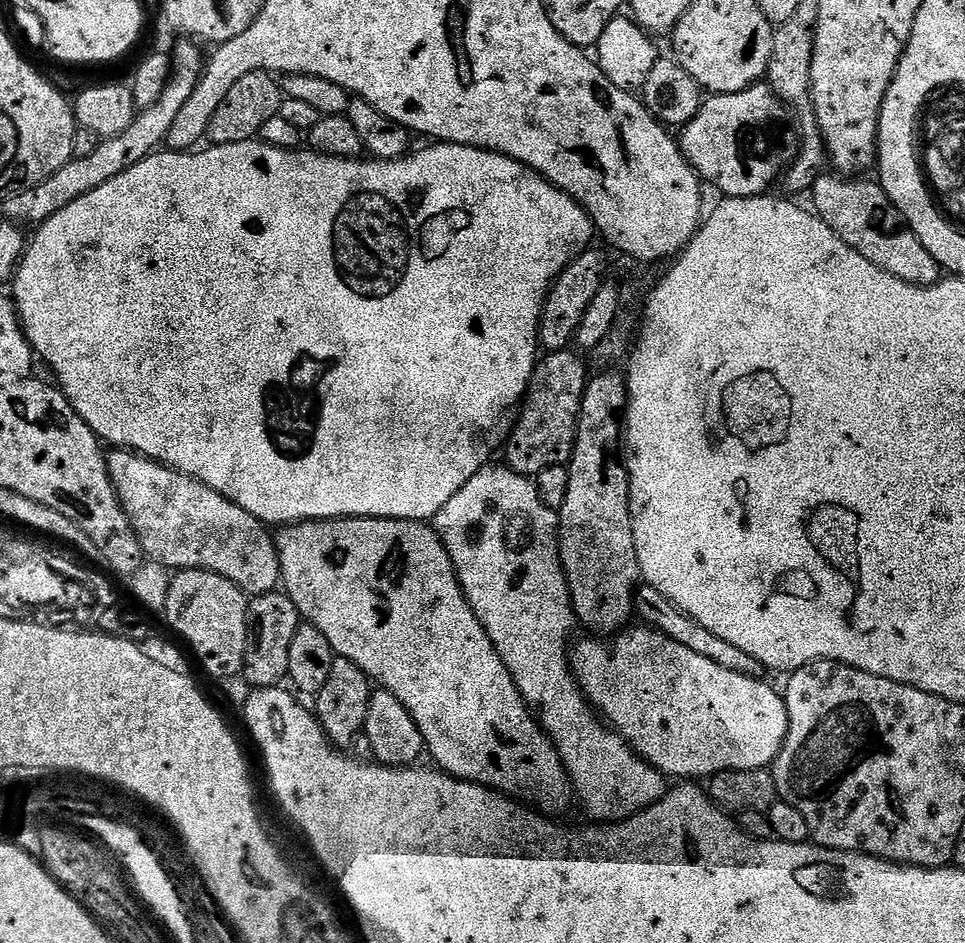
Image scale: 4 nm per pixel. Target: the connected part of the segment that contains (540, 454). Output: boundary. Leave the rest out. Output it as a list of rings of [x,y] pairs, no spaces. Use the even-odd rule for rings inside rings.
[[[571,350],[549,351],[537,363],[524,393],[522,407],[506,437],[507,467],[518,474],[534,478],[543,468],[567,465],[576,445],[576,417],[580,415],[580,399],[584,397],[584,364]]]

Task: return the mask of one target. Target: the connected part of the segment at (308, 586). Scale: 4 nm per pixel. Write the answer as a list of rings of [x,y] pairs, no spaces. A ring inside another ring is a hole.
[[[341,518],[339,520],[314,520],[302,524],[289,524],[281,527],[274,536],[276,552],[280,556],[280,578],[283,591],[289,601],[300,611],[307,623],[313,624],[328,641],[333,653],[339,659],[354,662],[373,685],[387,690],[406,706],[410,718],[418,726],[424,739],[427,755],[436,759],[435,767],[447,772],[458,780],[468,780],[471,784],[481,784],[493,792],[501,793],[517,802],[540,808],[564,808],[570,800],[570,781],[568,772],[560,761],[558,750],[548,739],[547,732],[540,727],[537,717],[530,711],[530,705],[522,698],[510,670],[502,662],[498,650],[493,648],[482,622],[474,614],[464,596],[464,588],[456,576],[456,567],[450,554],[444,549],[435,527],[419,520],[373,520],[371,518]]]

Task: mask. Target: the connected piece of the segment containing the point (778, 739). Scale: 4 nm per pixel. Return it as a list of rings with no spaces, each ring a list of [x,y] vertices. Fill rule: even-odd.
[[[656,631],[656,668],[640,668],[640,749],[636,755],[643,758],[648,765],[655,768],[665,778],[677,776],[677,781],[680,782],[696,782],[699,781],[699,776],[711,778],[718,772],[768,768],[776,763],[776,755],[784,744],[788,733],[788,711],[784,705],[783,695],[779,691],[775,692],[770,685],[763,684],[762,681],[755,680],[754,677],[747,676],[744,672],[735,672],[734,669],[727,668],[726,665],[719,664],[716,660],[711,660],[710,656],[694,654],[694,650],[682,646],[680,640],[671,640],[669,636]]]

